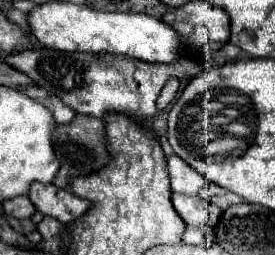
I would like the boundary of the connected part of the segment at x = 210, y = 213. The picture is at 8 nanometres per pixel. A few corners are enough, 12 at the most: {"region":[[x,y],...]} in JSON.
{"region":[[172,194],[190,226],[214,226],[222,210],[200,196]]}

